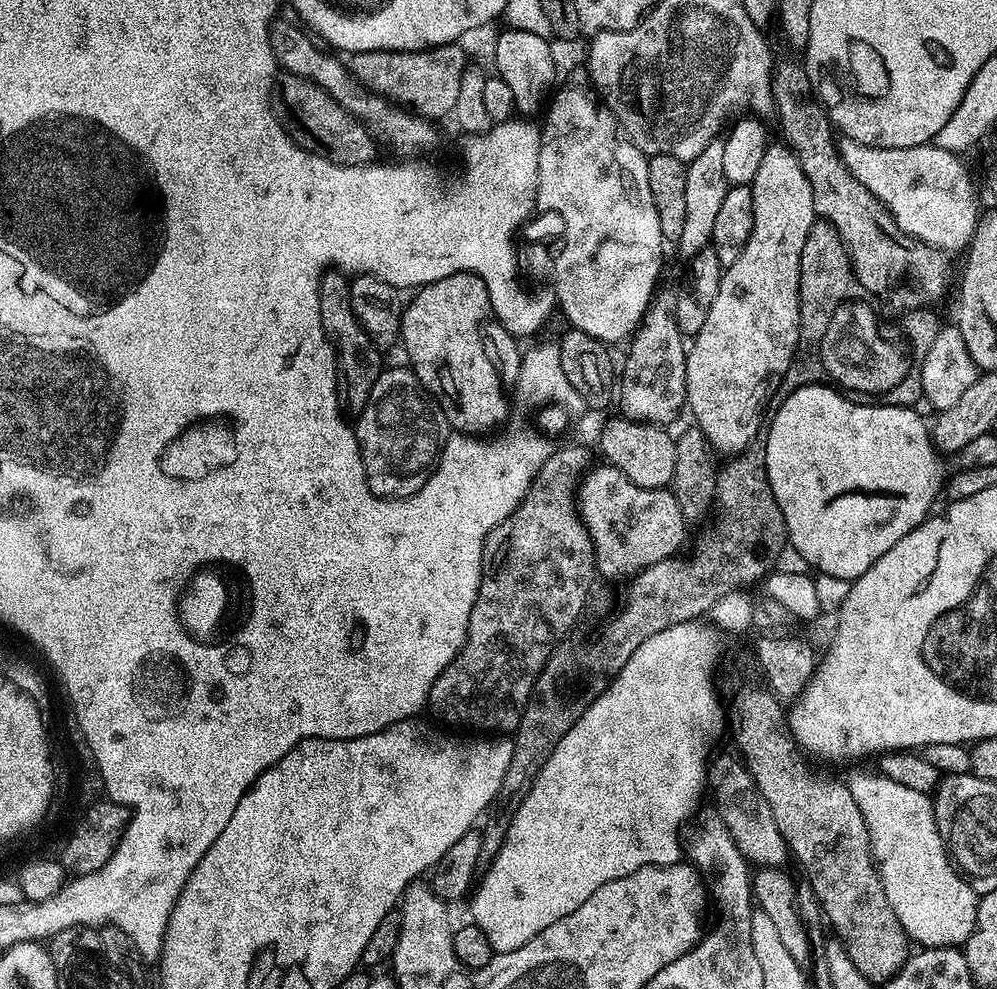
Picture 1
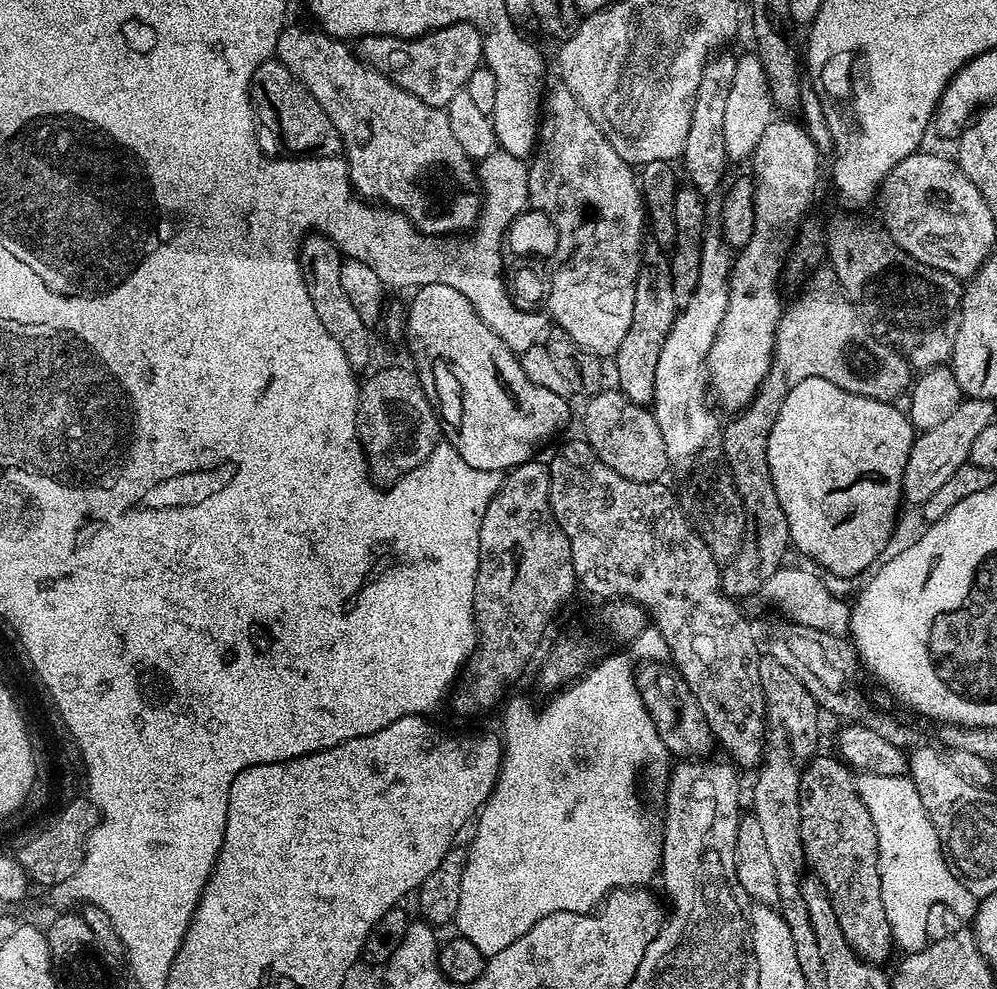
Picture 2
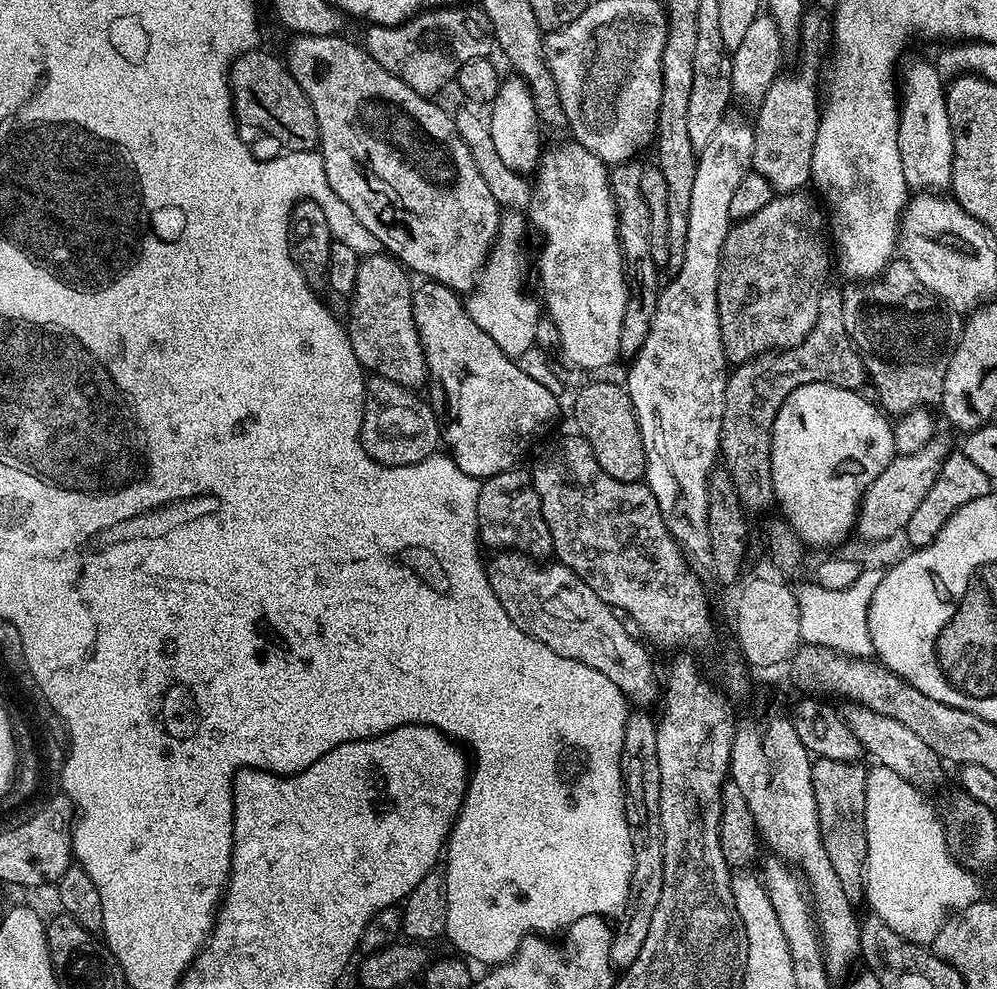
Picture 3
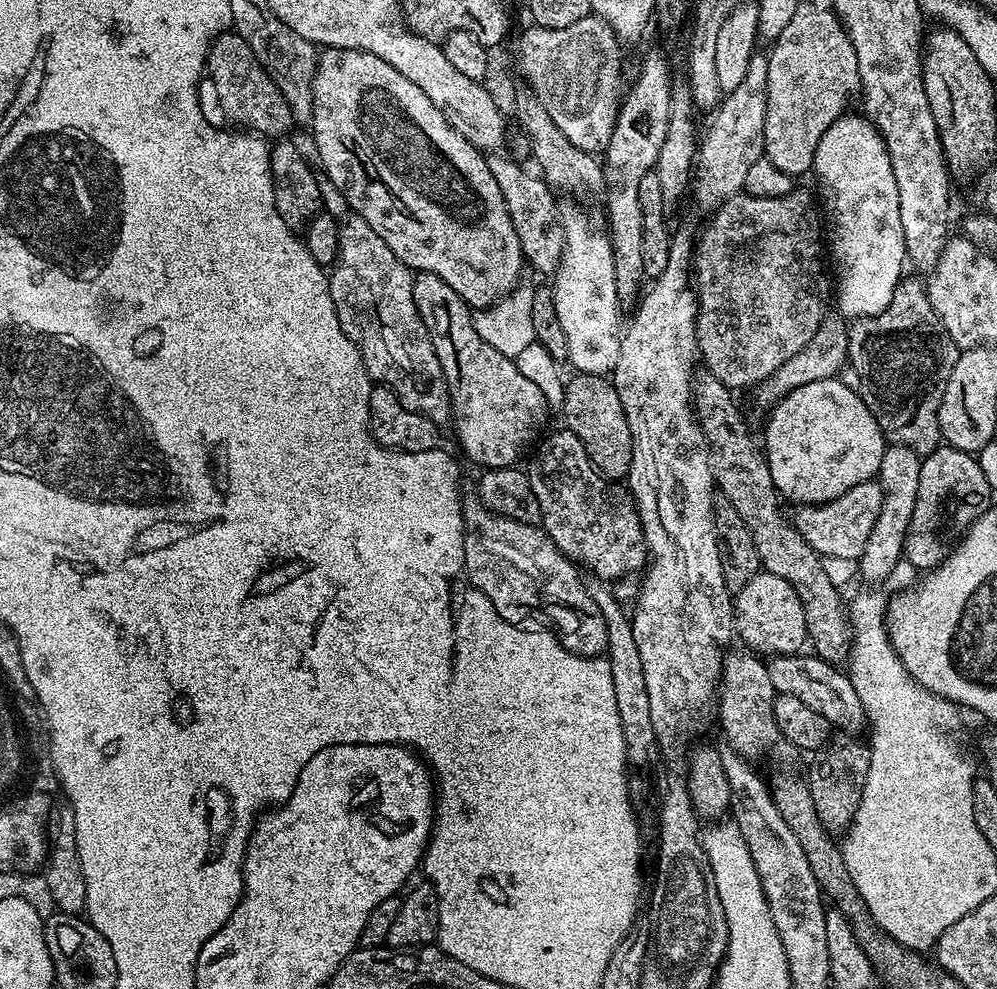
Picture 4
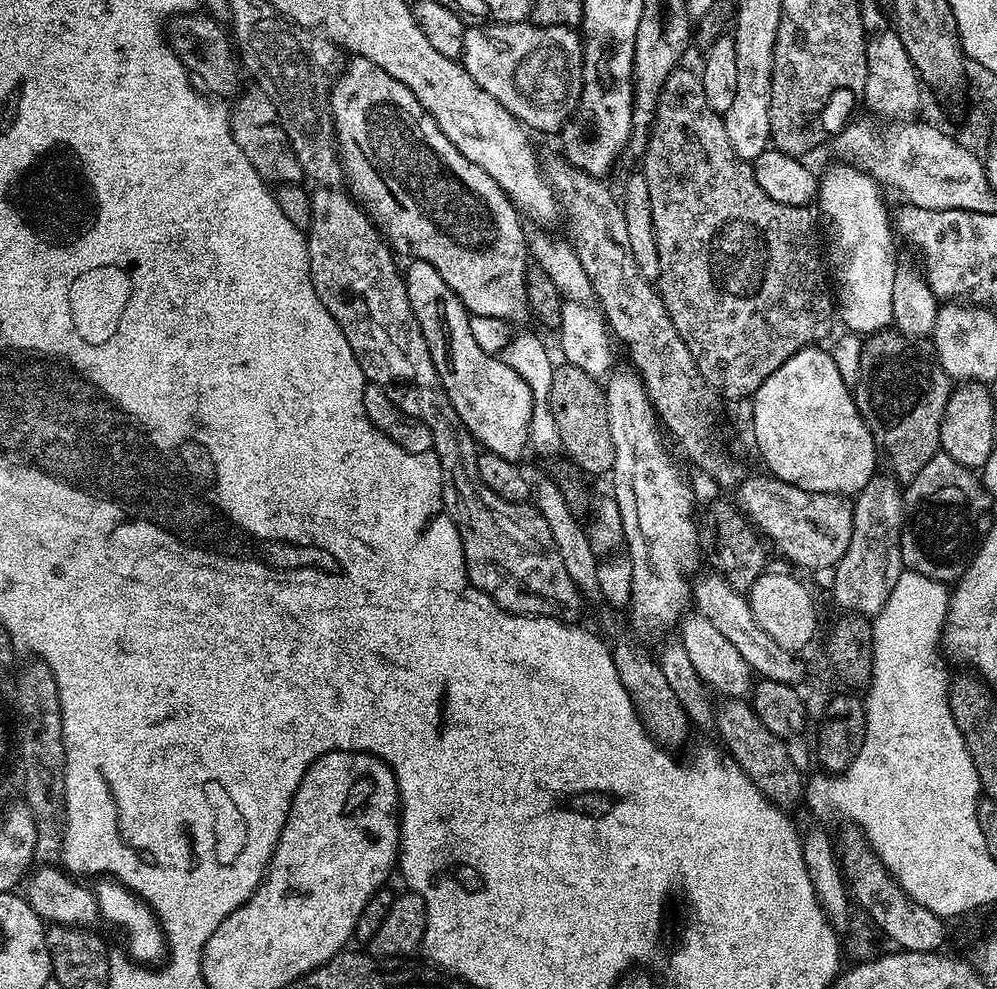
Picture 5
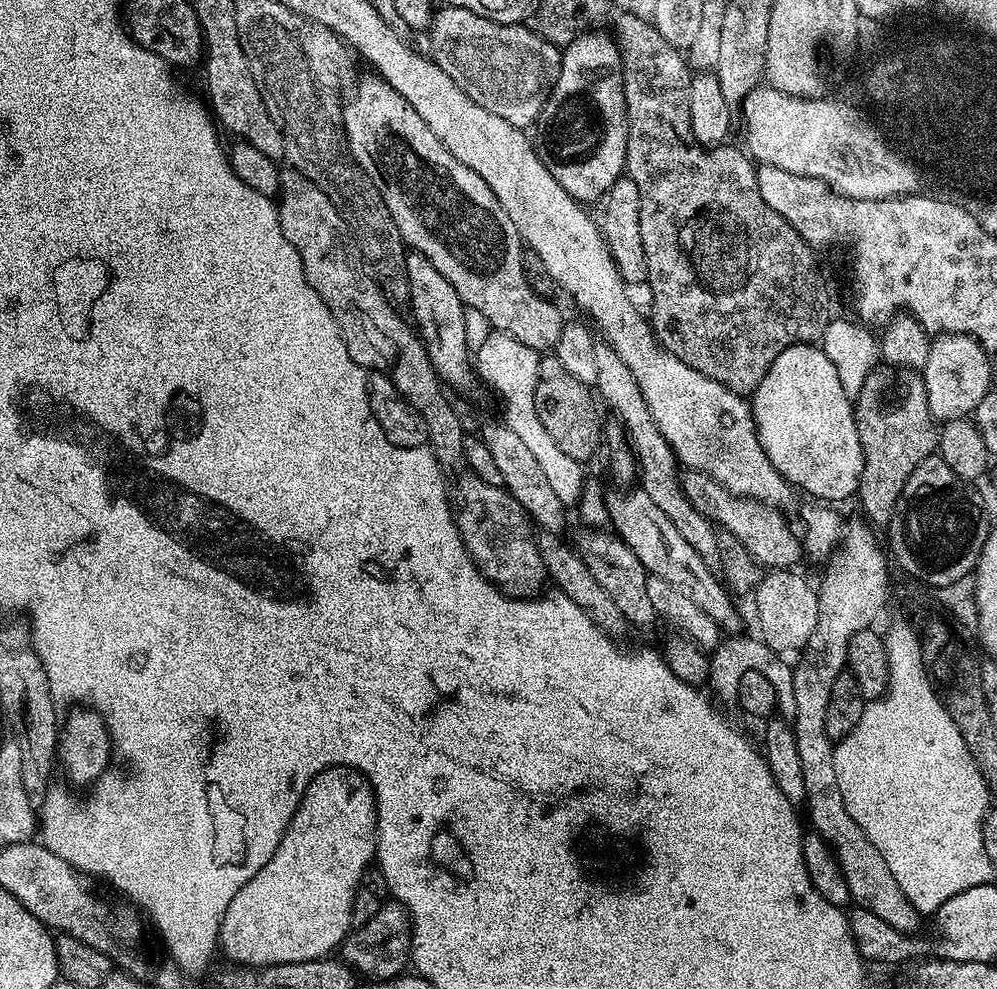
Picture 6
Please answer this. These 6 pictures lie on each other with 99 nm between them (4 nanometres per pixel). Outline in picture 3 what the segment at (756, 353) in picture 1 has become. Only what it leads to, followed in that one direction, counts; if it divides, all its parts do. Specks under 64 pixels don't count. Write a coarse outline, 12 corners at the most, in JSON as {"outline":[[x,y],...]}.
{"outline":[[818,72],[777,76],[758,102],[752,167],[773,193],[812,179]]}

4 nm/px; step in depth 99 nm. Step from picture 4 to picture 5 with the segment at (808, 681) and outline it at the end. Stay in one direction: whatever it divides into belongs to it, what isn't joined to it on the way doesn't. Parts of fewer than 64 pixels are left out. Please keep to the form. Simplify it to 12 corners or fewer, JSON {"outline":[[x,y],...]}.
{"outline":[[711,571],[691,585],[695,611],[757,677],[793,686],[804,664],[754,618],[747,595]]}

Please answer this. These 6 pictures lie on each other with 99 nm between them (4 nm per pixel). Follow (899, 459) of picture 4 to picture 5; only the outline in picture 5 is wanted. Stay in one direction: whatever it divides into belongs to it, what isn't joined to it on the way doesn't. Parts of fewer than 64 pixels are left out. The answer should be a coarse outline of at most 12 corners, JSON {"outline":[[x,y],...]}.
{"outline":[[901,481],[855,493],[830,592],[848,614],[886,606],[905,571]]}

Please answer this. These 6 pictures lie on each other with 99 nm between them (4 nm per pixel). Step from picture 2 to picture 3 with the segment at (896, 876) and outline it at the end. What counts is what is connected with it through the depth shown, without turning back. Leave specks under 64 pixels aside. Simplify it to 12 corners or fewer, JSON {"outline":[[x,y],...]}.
{"outline":[[873,767],[866,904],[931,945],[981,895],[921,789]]}

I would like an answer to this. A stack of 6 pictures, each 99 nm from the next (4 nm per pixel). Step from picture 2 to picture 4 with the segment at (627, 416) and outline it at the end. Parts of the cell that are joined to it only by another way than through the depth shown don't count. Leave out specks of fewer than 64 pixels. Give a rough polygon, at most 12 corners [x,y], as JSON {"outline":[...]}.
{"outline":[[573,375],[563,423],[613,482],[632,435],[611,379]]}

